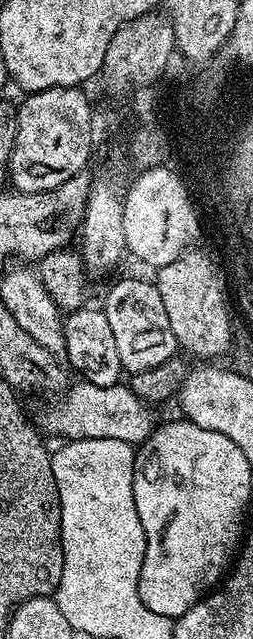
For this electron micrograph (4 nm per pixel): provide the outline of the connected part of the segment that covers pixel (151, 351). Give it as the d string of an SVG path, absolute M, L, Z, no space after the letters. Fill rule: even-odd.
M121 278L109 290L103 309L107 316L107 324L111 324L111 333L115 335L115 352L119 352L122 371L134 374L147 368L159 368L167 360L178 353L175 332L171 332L171 323L167 321L167 312L163 309L163 296L159 296L159 288L152 281L144 282L141 278Z

